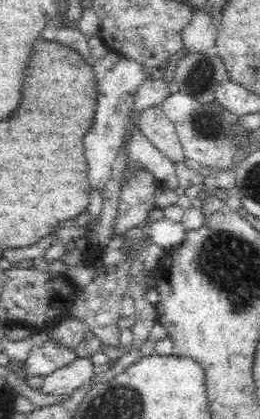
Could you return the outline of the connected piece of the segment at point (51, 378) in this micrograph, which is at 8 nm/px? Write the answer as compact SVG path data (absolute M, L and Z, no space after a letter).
M89 357L76 358L68 365L56 369L44 377L44 384L38 388L42 394L64 396L92 380L92 373L97 369Z

